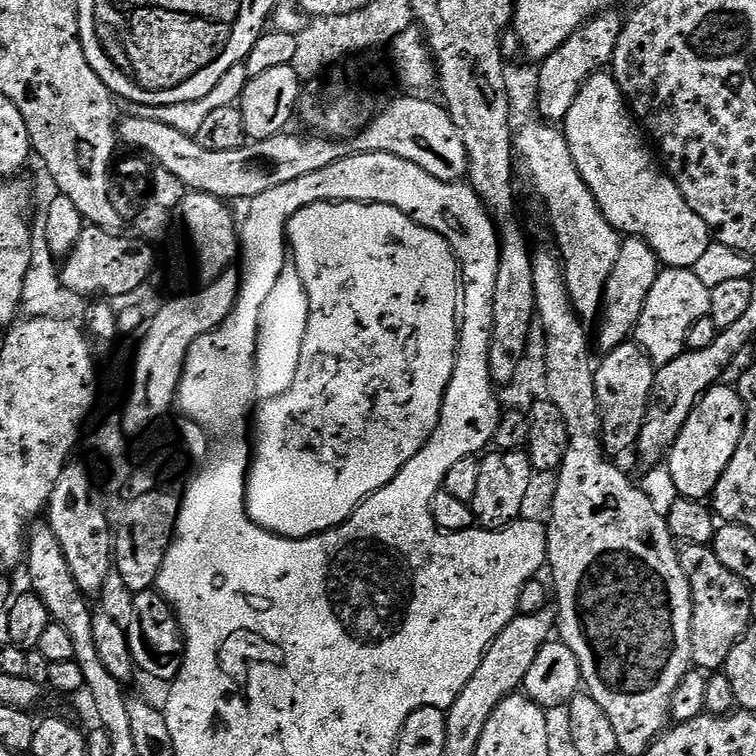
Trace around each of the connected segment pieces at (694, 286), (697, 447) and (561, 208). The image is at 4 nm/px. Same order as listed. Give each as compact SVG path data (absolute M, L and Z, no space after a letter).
M663 269L647 295L642 316L636 327L634 338L655 367L661 367L676 359L687 349L690 326L699 318L708 316L710 294L693 269Z
M720 382L700 396L666 456L666 466L673 475L679 495L690 500L707 501L711 497L744 433L744 403L739 391L725 384Z
M534 122L517 133L514 146L517 155L522 156L530 182L546 208L551 226L556 228L556 248L564 265L564 281L576 314L585 322L595 321L604 303L610 270L614 270L614 263L618 260L621 233L608 225L586 182L582 182L568 141L559 127Z

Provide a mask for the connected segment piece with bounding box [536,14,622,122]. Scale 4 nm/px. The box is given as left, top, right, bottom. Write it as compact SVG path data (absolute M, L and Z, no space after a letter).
M612 14L593 16L583 28L566 38L566 42L562 42L562 46L558 46L554 54L539 61L536 106L545 121L564 121L566 114L570 114L574 98L578 98L578 90L582 90L582 86L592 77L593 72L599 72L605 66L611 65L614 46L620 37L622 20L621 17L608 15Z

